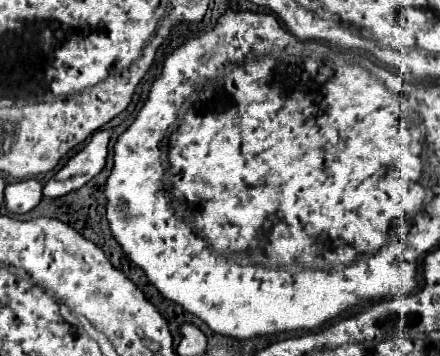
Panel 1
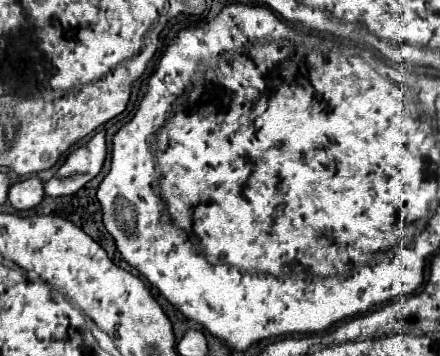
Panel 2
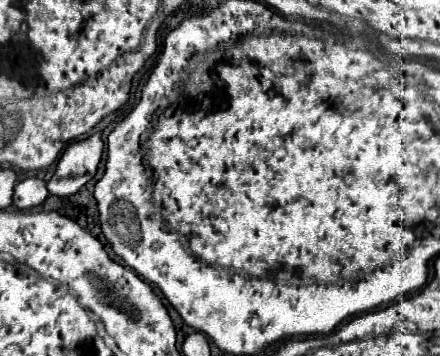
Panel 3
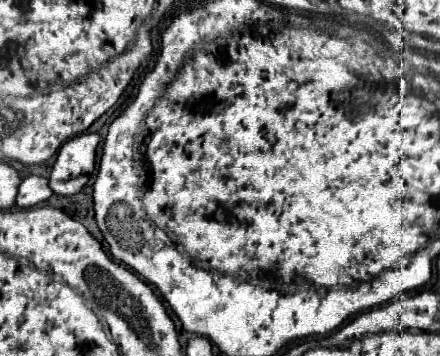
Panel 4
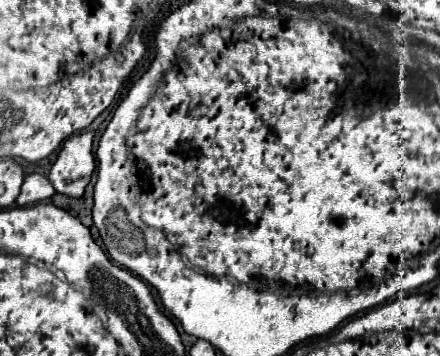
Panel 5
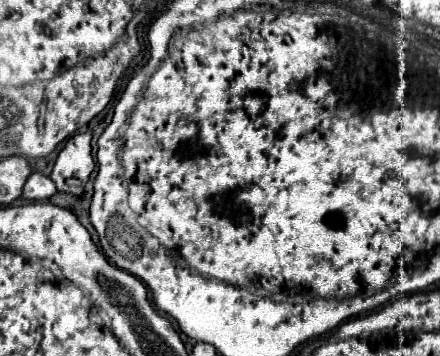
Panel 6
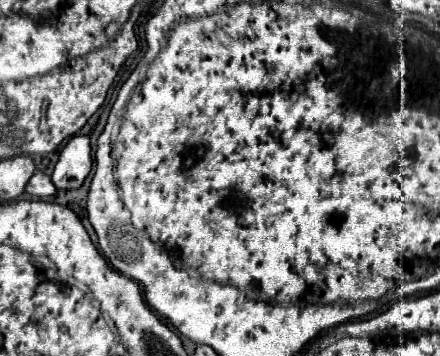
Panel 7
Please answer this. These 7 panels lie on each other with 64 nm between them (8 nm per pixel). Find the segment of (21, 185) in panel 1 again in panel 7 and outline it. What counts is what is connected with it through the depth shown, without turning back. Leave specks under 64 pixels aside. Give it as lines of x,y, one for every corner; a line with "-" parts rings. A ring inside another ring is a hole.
34,172
34,176
26,184
26,194
34,198
50,198
52,194
56,194
56,186
52,184
50,176
42,172

